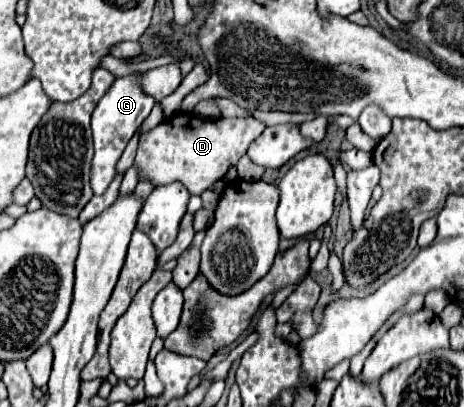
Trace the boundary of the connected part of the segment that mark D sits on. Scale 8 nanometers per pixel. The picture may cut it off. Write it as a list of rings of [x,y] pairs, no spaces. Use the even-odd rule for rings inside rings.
[[[178,112],[174,118],[160,122],[140,136],[134,160],[138,180],[148,180],[154,186],[180,180],[190,194],[202,194],[246,154],[248,144],[258,138],[264,128],[266,124],[256,118],[204,120],[192,112]]]

